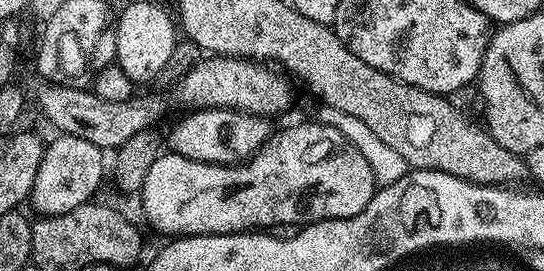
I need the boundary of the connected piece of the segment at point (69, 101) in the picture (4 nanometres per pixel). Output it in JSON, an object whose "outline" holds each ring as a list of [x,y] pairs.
{"outline":[[[34,78],[23,89],[28,103],[34,104],[57,127],[58,133],[84,138],[86,142],[95,142],[95,146],[102,150],[121,148],[127,138],[152,129],[156,125],[153,123],[165,112],[157,96],[145,96],[142,100],[134,98],[127,102],[107,102],[88,87],[72,88],[66,84],[52,84],[51,81],[40,78]]]}

